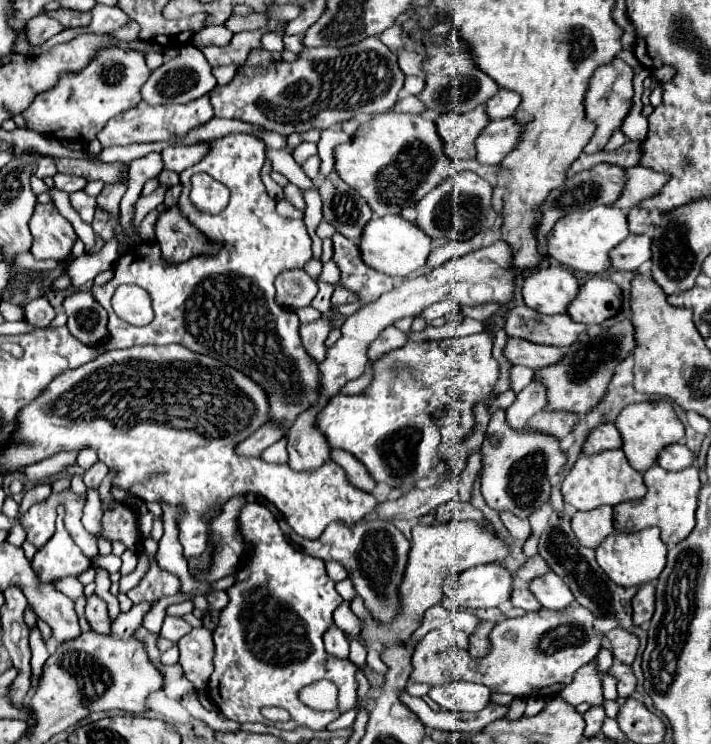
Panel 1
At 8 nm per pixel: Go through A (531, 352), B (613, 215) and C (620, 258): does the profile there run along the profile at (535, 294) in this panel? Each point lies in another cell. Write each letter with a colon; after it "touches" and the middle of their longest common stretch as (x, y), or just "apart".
A: apart
B: touches (567, 268)
C: apart

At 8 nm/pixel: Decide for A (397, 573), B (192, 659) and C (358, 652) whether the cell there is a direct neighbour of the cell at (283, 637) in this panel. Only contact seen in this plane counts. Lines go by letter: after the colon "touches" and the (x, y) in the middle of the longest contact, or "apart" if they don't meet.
A: touches (310, 554)
B: touches (212, 660)
C: touches (352, 662)

